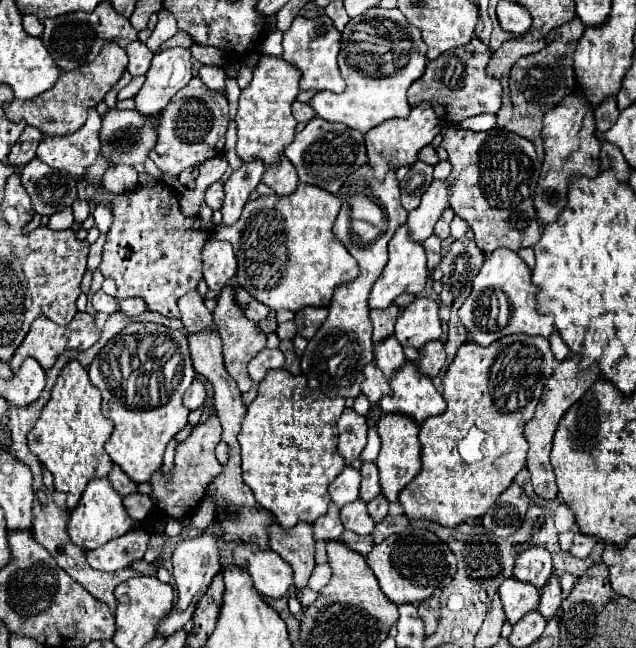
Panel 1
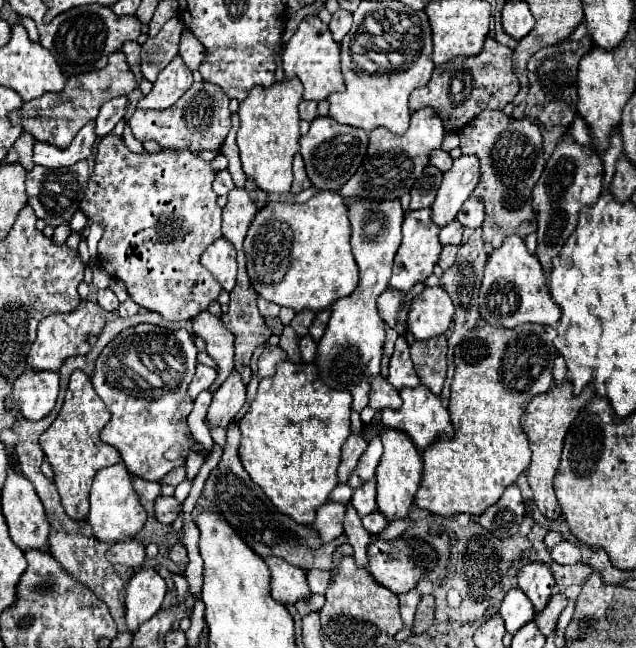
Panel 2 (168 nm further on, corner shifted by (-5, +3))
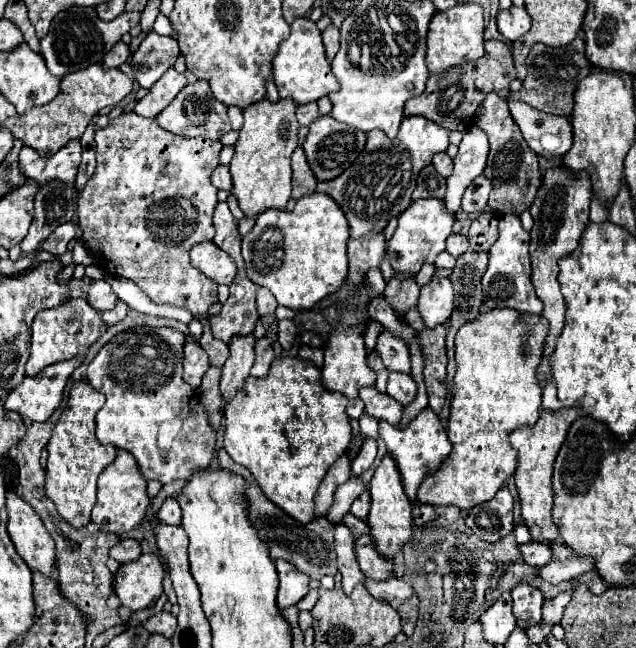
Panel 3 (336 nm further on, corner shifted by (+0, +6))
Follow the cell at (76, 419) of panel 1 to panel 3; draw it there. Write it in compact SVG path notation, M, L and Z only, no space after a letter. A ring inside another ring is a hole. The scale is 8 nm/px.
M75 382L67 400L67 406L53 428L53 436L47 444L47 474L45 474L45 496L53 500L59 516L73 528L83 528L91 520L95 506L97 478L115 456L115 446L105 446L95 438L95 414L105 404L105 394L97 392L89 382Z

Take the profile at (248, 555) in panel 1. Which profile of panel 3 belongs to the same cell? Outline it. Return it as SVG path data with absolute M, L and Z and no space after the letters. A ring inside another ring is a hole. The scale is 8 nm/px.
M283 560L275 562L279 574L279 592L277 592L277 608L289 608L297 604L309 592L309 576L297 570L293 564L285 564Z

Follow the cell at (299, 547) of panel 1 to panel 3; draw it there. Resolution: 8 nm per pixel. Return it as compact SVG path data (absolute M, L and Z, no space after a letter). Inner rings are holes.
M351 476L345 484L341 484L335 492L335 502L331 506L331 512L329 512L329 520L333 520L333 524L339 524L339 520L349 512L351 504L355 498L361 496L361 492L367 490L367 484L359 478L359 476Z

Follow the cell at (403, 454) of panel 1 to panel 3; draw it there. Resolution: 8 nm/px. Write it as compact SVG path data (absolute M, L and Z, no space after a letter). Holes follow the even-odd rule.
M385 456L381 460L379 468L373 474L369 492L371 492L371 512L367 516L367 522L369 522L369 528L371 528L369 534L373 536L373 544L375 544L375 550L379 552L379 556L393 558L399 552L399 548L403 544L407 544L409 538L411 538L413 512L411 512L409 498L405 496L405 492L401 488L401 476L399 476L397 466L391 460L391 456Z

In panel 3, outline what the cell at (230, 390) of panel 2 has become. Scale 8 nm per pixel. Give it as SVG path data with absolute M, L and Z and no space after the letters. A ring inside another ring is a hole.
M235 334L229 342L231 354L229 354L229 360L225 362L223 376L221 376L221 394L225 402L233 398L233 388L241 388L241 384L245 384L245 378L249 376L249 370L255 360L253 344L255 344L253 334L247 334L247 336Z

